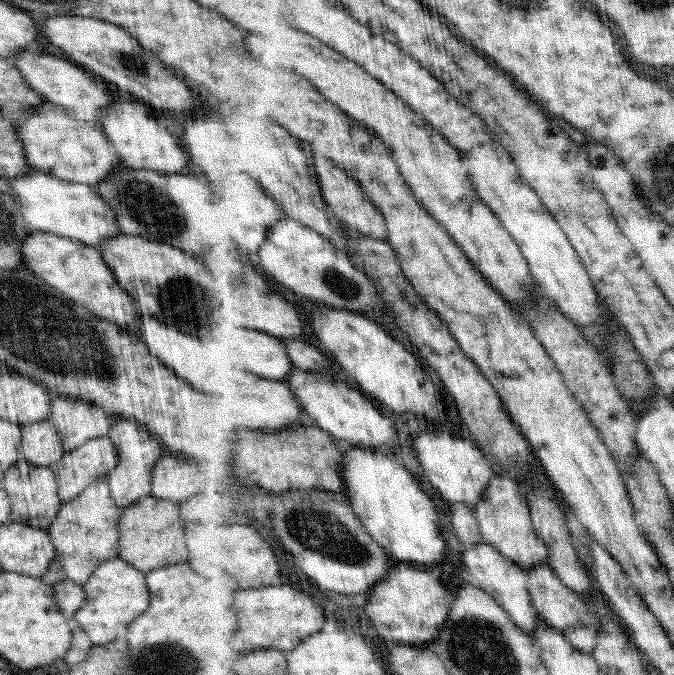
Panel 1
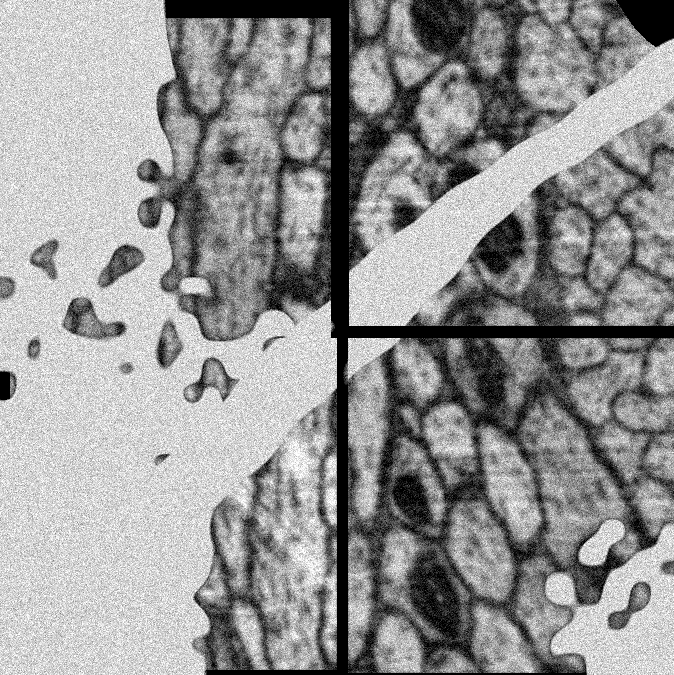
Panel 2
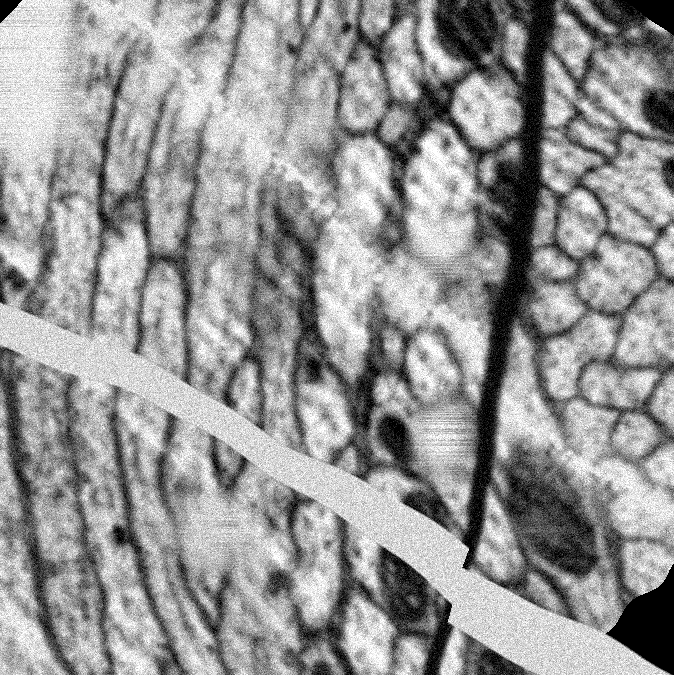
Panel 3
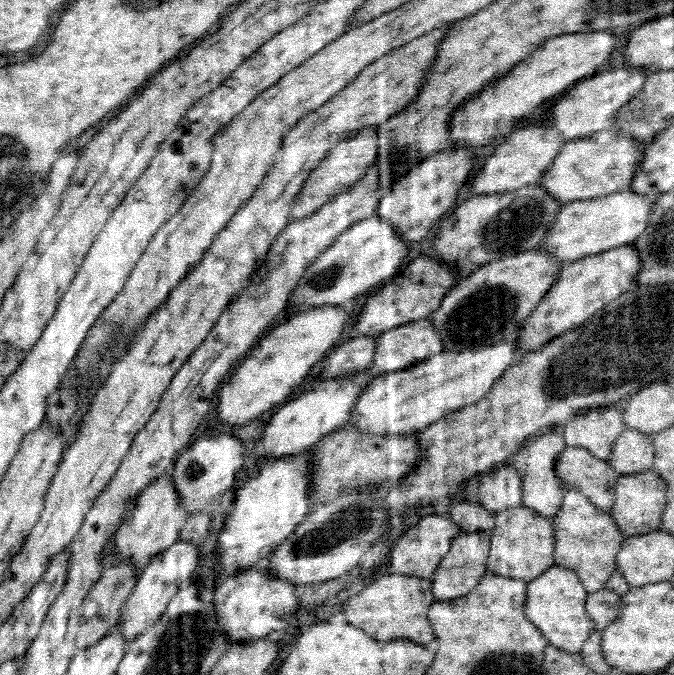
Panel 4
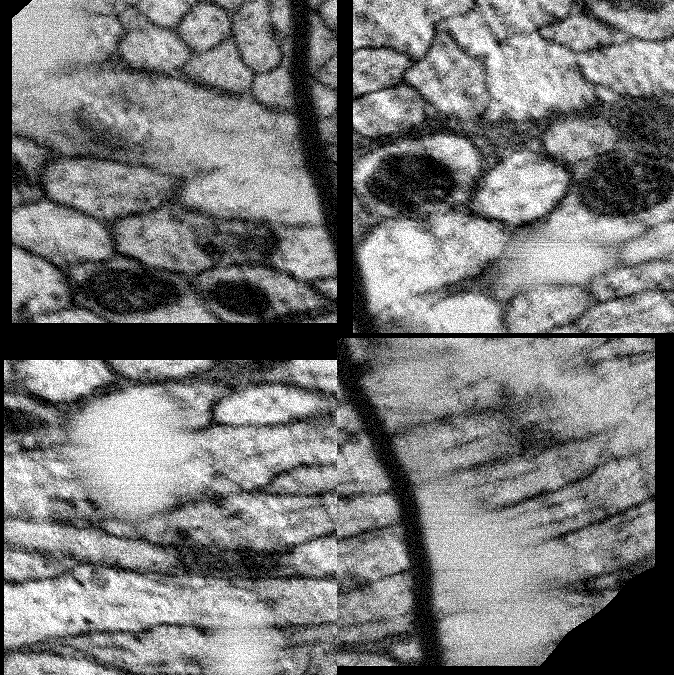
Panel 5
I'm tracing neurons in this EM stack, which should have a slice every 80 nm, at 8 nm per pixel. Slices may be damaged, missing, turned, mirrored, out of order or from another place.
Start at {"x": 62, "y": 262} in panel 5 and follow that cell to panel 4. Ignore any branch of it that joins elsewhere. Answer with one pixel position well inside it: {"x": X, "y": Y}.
{"x": 584, "y": 228}

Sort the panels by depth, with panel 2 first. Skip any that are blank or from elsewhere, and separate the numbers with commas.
2, 5, 3, 1, 4

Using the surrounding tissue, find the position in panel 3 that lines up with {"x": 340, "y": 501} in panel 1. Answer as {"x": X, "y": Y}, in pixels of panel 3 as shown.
{"x": 479, "y": 209}

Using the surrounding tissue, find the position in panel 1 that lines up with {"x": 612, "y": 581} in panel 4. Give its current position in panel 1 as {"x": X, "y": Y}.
{"x": 62, "y": 571}

